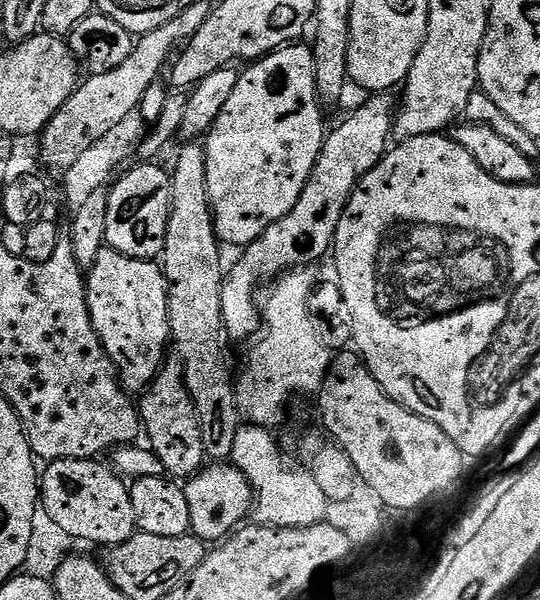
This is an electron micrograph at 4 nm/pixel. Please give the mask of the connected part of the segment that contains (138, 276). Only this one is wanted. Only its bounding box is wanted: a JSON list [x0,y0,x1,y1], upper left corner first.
[85,248,172,395]

